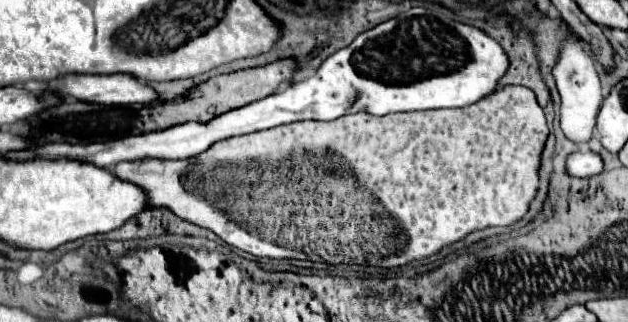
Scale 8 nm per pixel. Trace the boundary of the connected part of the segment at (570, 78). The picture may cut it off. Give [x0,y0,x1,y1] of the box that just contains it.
[552,32,602,144]

